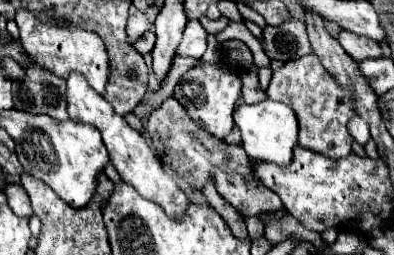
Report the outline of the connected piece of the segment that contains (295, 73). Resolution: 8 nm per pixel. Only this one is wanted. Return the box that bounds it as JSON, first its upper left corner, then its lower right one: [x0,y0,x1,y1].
[266,54,356,158]

